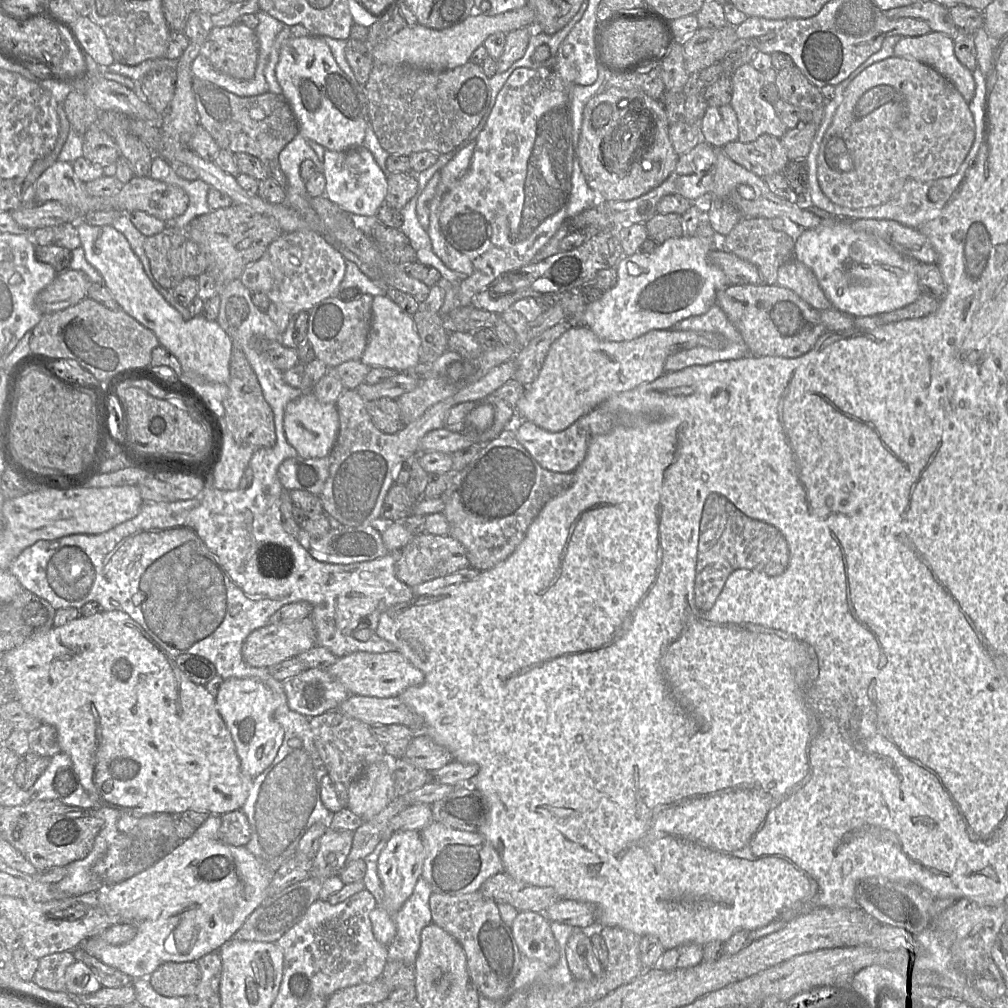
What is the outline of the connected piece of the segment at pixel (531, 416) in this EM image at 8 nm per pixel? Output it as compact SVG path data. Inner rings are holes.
M586 326L569 327L552 343L538 377L525 388L525 393L516 403L517 417L549 432L563 431L610 396L653 382L662 376L665 361L670 355L697 346L721 348L725 344L727 339L720 333L699 333L670 328L651 330L633 340L614 342L600 339Z

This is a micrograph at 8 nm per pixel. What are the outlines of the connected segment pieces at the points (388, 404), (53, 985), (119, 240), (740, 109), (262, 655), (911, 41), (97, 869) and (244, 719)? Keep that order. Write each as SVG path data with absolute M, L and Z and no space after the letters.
M382 397L367 402L367 412L376 428L385 434L396 434L406 426L394 399Z
M72 951L50 954L39 959L33 982L39 987L56 992L66 992L65 973L76 962Z
M79 221L76 228L86 260L100 273L113 298L127 314L150 329L161 346L177 357L185 375L228 385L233 340L219 323L202 316L185 320L152 285L128 240L113 225L93 226Z
M751 64L740 66L732 76L732 100L730 104L738 118L738 141L742 143L753 142L764 134L781 139L788 131L778 117L774 106L762 97L762 87L765 83L764 73L759 72Z
M307 616L290 623L267 623L245 639L241 652L248 665L269 668L316 644L314 622Z
M931 31L917 37L904 37L894 47L894 57L916 60L931 66L947 78L969 104L975 94L972 72L963 66L954 53L954 40Z
M168 813L142 816L130 831L118 834L106 853L93 865L92 872L105 885L114 885L146 870L184 841L177 835L174 819L174 816Z
M232 677L222 682L215 699L233 739L243 774L255 778L272 764L284 738L284 730L275 718L272 692L261 681Z

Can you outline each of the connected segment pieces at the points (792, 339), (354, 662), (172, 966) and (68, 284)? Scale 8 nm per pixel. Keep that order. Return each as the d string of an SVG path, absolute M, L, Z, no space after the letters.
M778 284L729 285L717 292L716 304L738 330L749 353L755 356L800 357L827 331L819 310Z
M398 651L352 653L338 658L327 671L339 680L351 695L378 698L397 697L407 688L421 685L425 680L424 673Z
M196 961L165 962L150 976L154 990L164 997L188 997L196 989L201 971Z
M66 269L39 292L35 304L43 315L60 311L86 298L91 283L83 271Z

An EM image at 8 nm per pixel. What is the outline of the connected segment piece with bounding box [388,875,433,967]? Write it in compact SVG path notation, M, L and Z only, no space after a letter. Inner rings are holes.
M421 875L412 895L394 916L396 935L388 946L389 960L397 960L414 967L422 929L432 921L429 906L432 893L430 884Z

